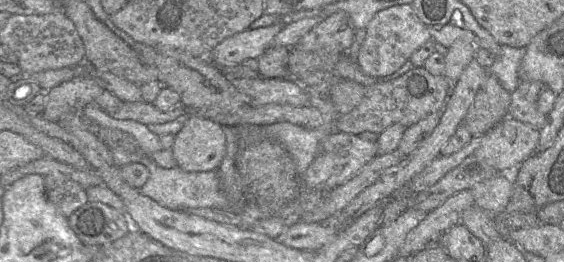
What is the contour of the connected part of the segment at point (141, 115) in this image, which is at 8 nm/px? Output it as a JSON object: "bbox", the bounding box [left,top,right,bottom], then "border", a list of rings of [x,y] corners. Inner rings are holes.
{"bbox":[109,101,187,126],"border":[[[144,101],[124,102],[118,111],[109,115],[120,120],[134,120],[147,126],[150,124],[161,124],[173,121],[181,116],[187,116],[186,107],[181,103],[169,111],[162,112],[152,103],[146,103]]]}

